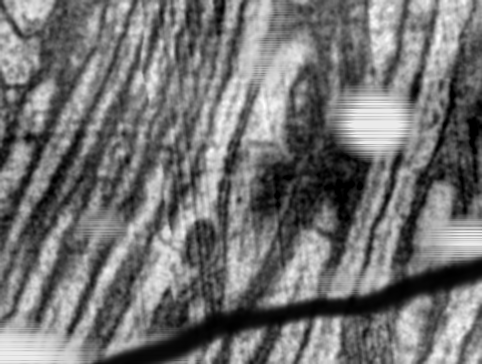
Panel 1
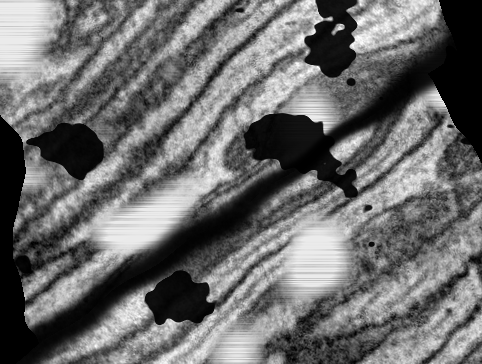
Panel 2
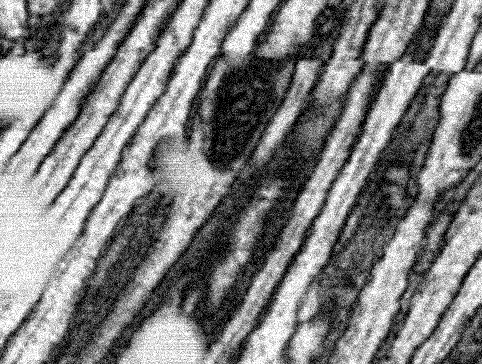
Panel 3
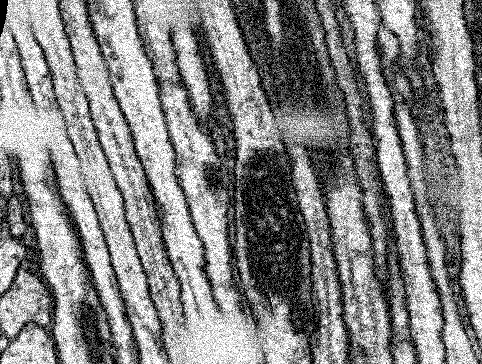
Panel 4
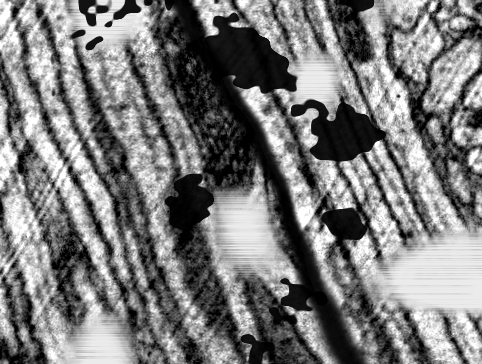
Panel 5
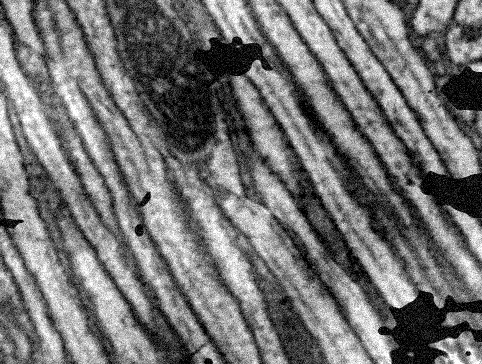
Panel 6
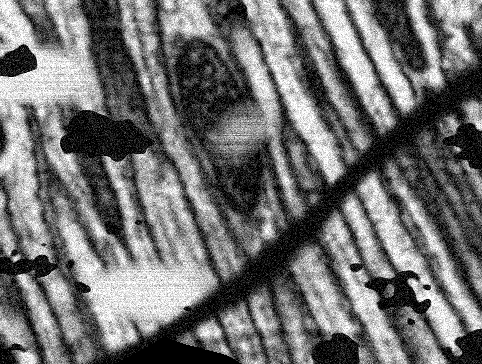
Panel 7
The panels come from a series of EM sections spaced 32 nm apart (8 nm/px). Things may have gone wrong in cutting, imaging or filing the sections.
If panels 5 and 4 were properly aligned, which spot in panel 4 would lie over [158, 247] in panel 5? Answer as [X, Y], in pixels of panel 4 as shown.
[342, 110]

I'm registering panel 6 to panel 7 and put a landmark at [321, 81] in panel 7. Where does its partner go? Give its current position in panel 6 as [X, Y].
[263, 20]

